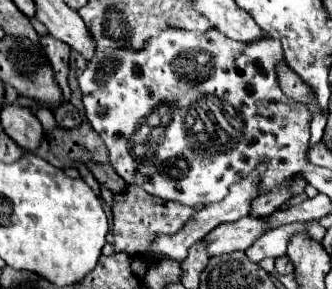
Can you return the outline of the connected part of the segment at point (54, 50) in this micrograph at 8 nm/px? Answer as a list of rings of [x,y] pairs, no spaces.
[[[52,35],[42,37],[42,47],[46,51],[46,57],[56,73],[56,81],[62,89],[64,101],[70,101],[70,87],[68,87],[68,59],[70,59],[70,47]]]

